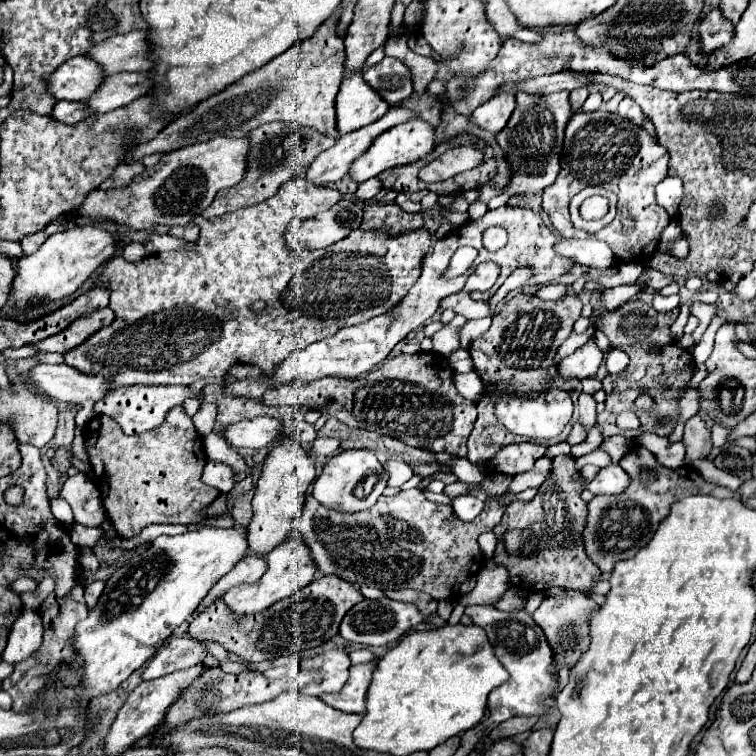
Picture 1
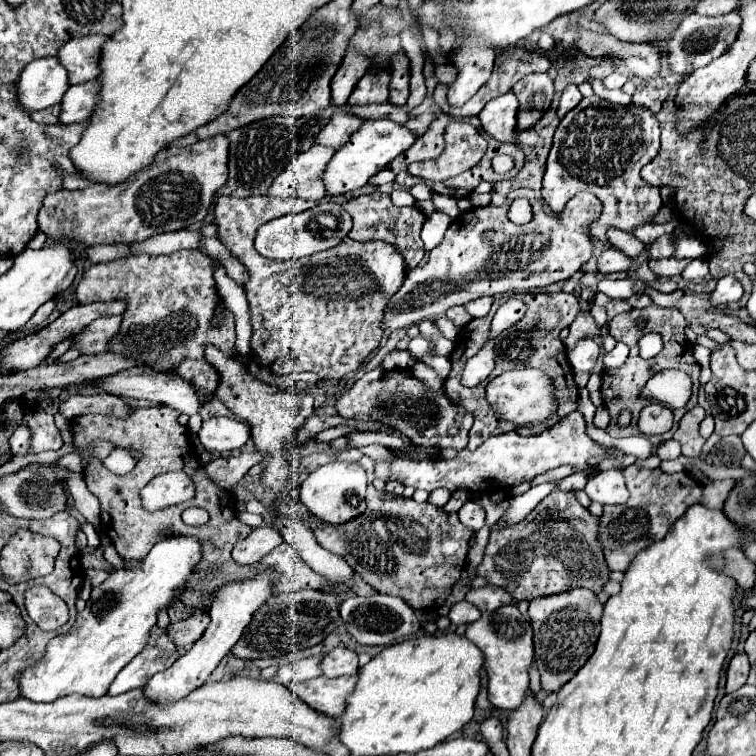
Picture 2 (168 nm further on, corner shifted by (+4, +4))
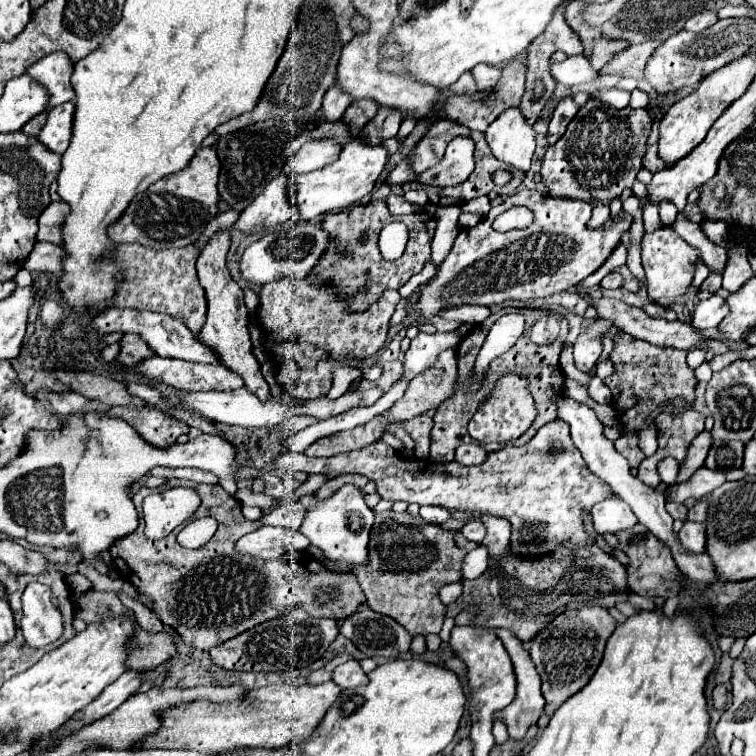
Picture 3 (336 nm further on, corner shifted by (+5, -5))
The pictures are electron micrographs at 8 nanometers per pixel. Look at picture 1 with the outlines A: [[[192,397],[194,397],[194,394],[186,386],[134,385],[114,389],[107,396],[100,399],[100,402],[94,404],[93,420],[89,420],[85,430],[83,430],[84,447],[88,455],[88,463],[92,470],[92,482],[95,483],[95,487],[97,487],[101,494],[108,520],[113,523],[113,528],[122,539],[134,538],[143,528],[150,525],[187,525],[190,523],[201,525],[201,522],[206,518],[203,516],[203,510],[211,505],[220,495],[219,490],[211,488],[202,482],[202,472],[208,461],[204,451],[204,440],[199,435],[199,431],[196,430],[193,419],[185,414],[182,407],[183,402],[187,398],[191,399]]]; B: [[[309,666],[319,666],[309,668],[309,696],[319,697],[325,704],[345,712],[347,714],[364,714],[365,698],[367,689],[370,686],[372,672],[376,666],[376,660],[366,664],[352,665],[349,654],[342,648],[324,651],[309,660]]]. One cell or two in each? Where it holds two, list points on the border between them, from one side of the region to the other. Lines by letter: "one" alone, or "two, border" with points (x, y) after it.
A: two, border (181, 405), (175, 405), (160, 426), (134, 434), (125, 433), (107, 415), (94, 415)
B: two, border (352, 665), (349, 668), (347, 679), (339, 690), (321, 693), (317, 696)

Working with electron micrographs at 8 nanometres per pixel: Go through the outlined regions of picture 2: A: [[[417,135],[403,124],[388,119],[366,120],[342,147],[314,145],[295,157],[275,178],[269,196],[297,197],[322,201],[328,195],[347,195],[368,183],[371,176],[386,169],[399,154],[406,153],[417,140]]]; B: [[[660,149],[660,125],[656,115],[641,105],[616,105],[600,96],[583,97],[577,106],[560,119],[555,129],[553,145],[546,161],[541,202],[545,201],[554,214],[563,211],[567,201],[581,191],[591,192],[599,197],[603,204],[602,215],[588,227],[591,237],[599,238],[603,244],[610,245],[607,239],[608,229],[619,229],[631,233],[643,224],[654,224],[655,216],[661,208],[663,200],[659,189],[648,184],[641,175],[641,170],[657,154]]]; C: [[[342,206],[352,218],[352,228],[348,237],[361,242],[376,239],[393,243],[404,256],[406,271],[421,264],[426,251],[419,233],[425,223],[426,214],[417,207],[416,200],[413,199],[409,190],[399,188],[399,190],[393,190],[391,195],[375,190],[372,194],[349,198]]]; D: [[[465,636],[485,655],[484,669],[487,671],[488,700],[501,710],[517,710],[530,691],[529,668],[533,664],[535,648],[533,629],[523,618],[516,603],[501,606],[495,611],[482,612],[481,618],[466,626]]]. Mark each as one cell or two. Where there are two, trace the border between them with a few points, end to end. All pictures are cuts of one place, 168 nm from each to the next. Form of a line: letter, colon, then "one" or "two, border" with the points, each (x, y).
A: two, border (338, 149), (326, 164), (322, 174), (326, 194)
B: one
C: two, border (390, 195), (390, 200), (395, 205), (415, 205)
D: one

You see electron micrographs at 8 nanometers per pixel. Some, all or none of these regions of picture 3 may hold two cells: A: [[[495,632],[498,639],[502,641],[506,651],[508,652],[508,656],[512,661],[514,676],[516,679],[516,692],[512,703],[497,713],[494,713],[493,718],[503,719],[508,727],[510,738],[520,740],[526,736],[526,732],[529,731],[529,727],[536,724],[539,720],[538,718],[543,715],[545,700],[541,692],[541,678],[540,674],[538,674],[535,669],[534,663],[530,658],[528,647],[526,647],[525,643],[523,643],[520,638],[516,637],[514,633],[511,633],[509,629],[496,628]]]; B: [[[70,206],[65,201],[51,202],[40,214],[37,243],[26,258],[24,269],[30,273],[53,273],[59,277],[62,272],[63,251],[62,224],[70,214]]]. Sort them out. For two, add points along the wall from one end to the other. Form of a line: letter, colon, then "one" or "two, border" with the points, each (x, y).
A: one
B: two, border (37, 242), (46, 241), (62, 246)

